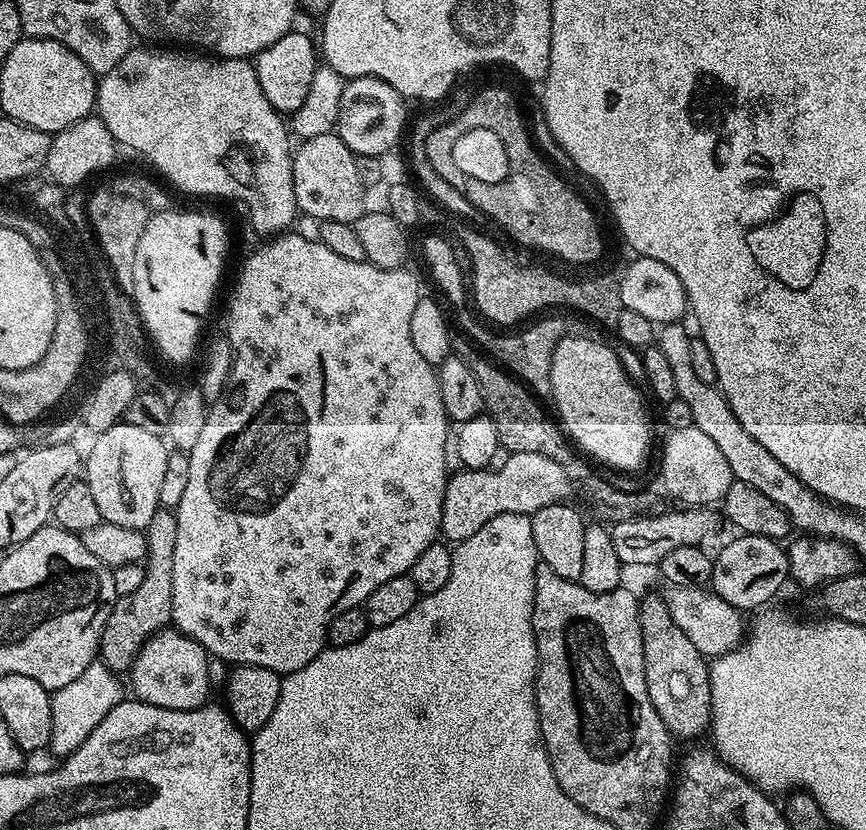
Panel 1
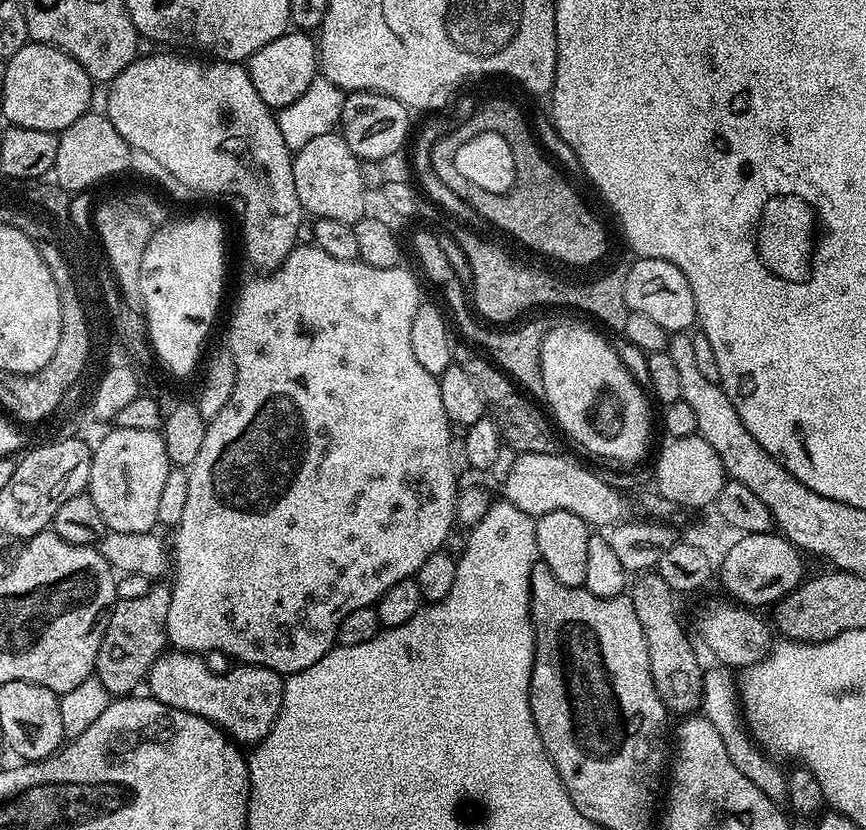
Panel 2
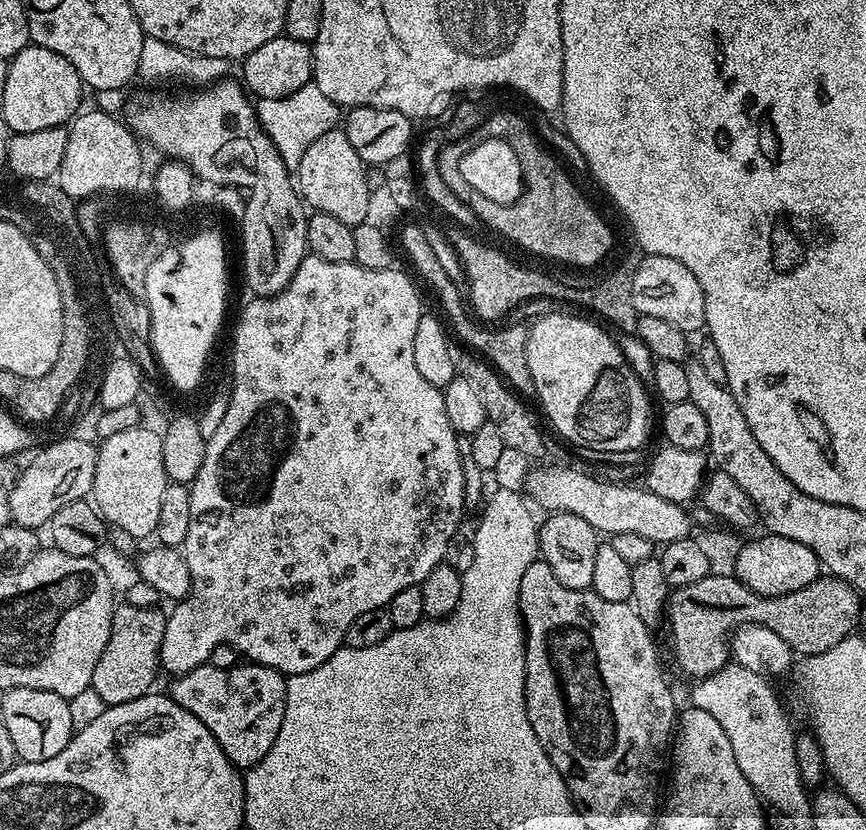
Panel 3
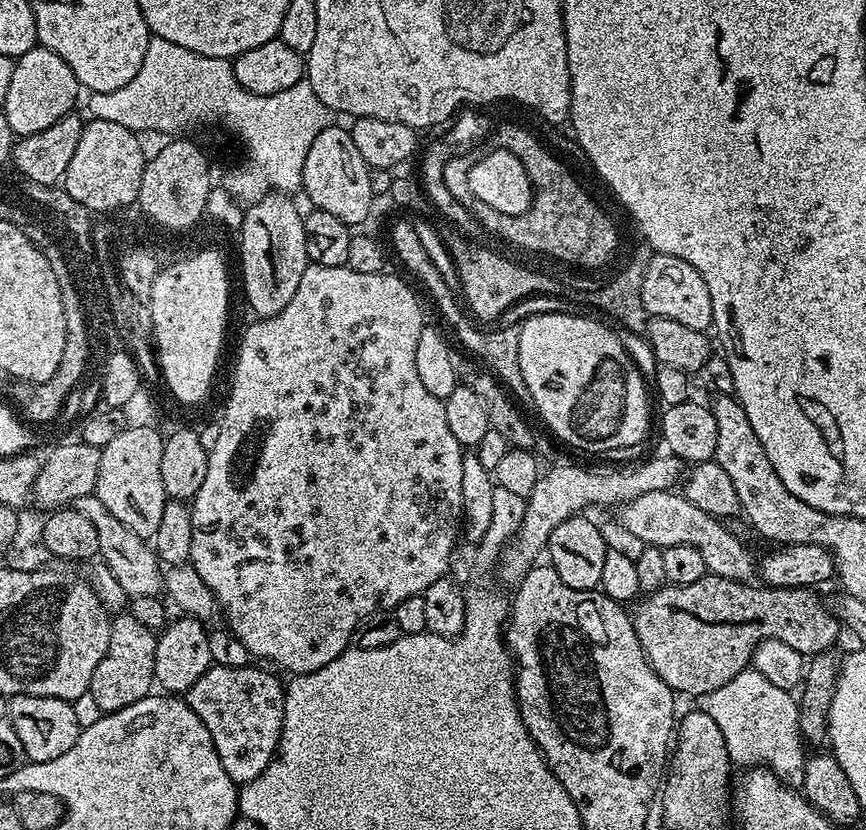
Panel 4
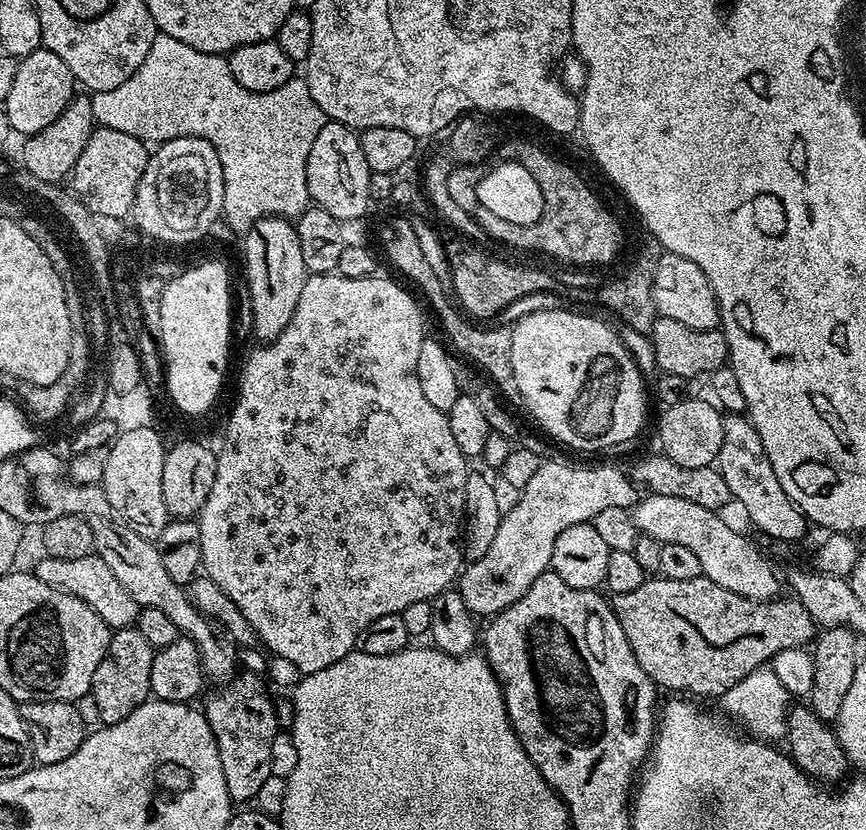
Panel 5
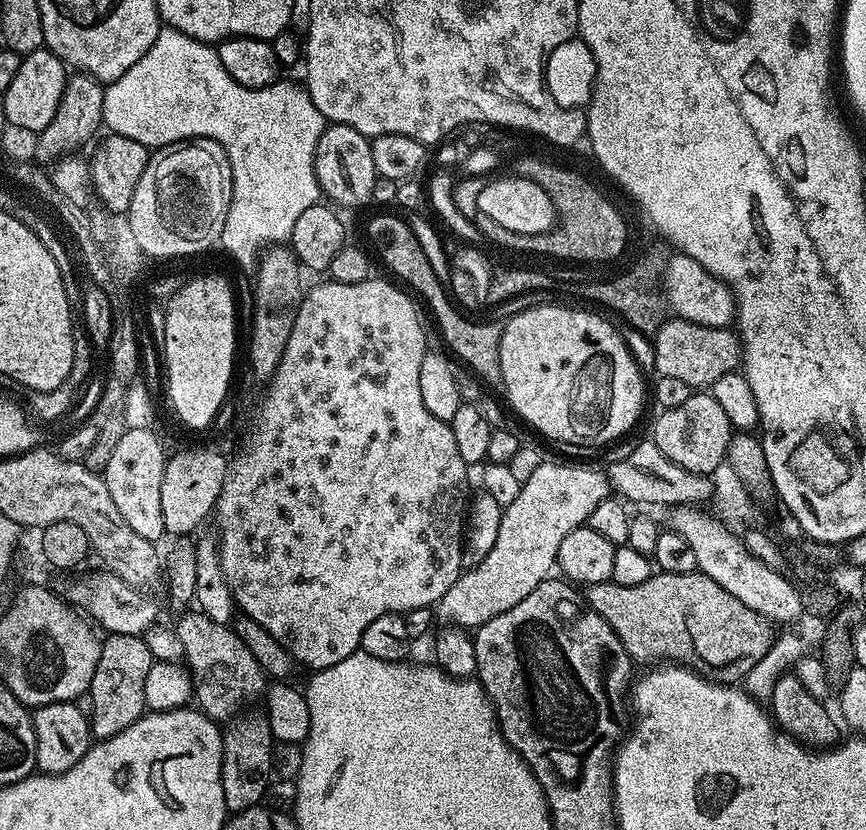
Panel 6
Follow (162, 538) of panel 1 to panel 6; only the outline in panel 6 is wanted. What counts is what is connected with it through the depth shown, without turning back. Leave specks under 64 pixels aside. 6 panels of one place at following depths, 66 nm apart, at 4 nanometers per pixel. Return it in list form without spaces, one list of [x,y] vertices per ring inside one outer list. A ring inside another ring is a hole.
[[[107,635],[101,643],[98,669],[91,678],[88,695],[92,702],[89,729],[95,739],[104,739],[120,733],[145,713],[145,684],[154,662],[148,646],[137,635]]]

